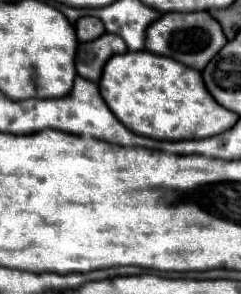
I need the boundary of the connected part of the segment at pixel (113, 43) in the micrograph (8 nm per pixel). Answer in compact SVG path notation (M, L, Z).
M105 32L95 42L83 42L83 44L79 44L77 58L75 58L75 68L77 68L79 76L97 82L101 78L105 62L111 56L123 54L123 52L127 52L127 46L125 46L123 38Z

